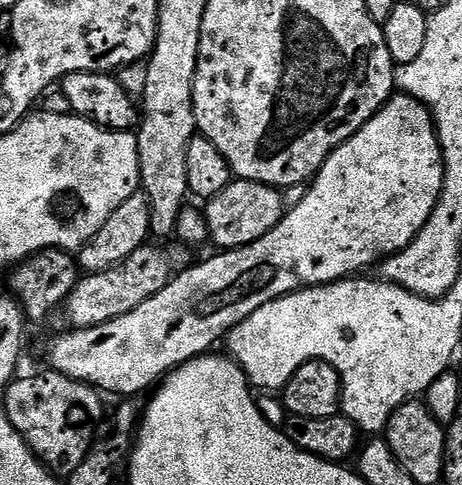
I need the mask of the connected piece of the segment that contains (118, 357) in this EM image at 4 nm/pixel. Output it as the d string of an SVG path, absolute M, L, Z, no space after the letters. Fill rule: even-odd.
M394 95L388 100L388 104L383 105L351 139L339 145L328 156L326 163L320 168L320 172L316 174L311 182L308 194L302 203L299 203L298 207L287 210L283 219L266 235L262 235L262 239L258 239L241 249L225 249L217 252L215 254L217 257L212 257L209 261L202 262L201 265L190 266L191 264L189 264L187 267L181 268L168 282L166 288L158 291L158 295L146 299L146 303L138 303L138 307L134 307L134 311L130 311L126 315L115 317L113 321L107 321L89 329L75 328L71 331L72 333L62 336L54 345L49 347L48 361L52 364L49 366L55 372L66 375L70 379L84 381L101 394L117 393L117 398L120 399L135 398L137 396L135 393L140 393L143 389L148 388L148 390L151 390L159 379L167 377L179 365L185 365L187 361L193 361L195 357L205 356L211 350L208 348L215 341L223 342L234 326L240 325L250 315L254 315L254 311L258 311L258 307L262 307L279 297L285 297L287 293L294 293L298 289L307 289L313 285L331 285L334 281L342 281L351 278L353 275L363 274L360 272L367 265L373 264L372 266L375 266L379 257L393 257L398 251L402 251L418 235L418 231L422 231L422 227L426 227L426 223L438 203L443 186L444 153L440 150L440 140L436 138L436 126L432 124L432 116L428 114L428 109L413 97Z

